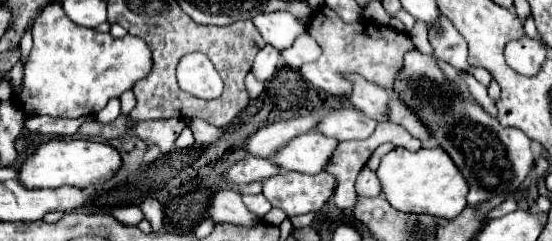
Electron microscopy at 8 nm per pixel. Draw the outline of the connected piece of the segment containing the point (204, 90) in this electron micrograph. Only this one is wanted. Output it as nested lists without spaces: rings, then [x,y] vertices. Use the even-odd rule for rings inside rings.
[[[188,53],[176,69],[180,87],[200,99],[216,99],[222,93],[222,79],[204,53]]]

